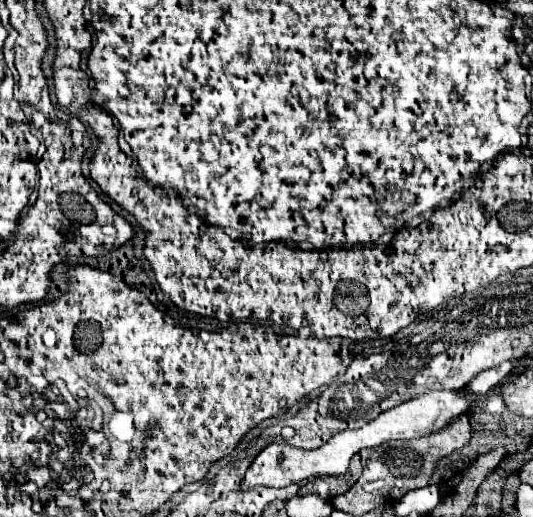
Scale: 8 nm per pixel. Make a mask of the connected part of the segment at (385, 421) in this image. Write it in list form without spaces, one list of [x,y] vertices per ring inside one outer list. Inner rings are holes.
[[[432,391],[414,399],[408,399],[400,403],[398,407],[392,407],[384,413],[380,413],[376,419],[368,421],[366,425],[358,429],[346,429],[330,437],[330,441],[314,451],[298,449],[288,443],[272,443],[266,449],[262,449],[256,459],[252,461],[250,469],[246,471],[242,489],[254,487],[254,485],[268,485],[268,487],[284,487],[288,483],[304,481],[312,475],[344,475],[348,471],[348,463],[352,455],[366,447],[378,447],[388,441],[398,439],[414,439],[438,433],[440,429],[446,429],[450,421],[466,413],[474,403],[478,401],[478,395],[464,395],[462,391]]]

